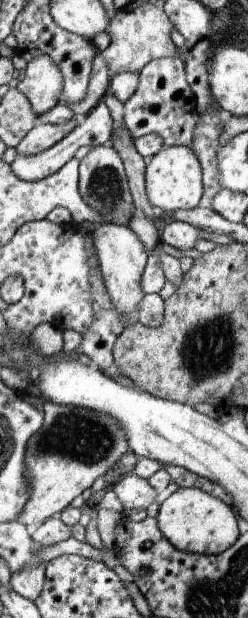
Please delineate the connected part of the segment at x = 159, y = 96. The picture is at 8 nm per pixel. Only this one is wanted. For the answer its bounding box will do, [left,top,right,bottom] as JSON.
[124,55,196,147]

